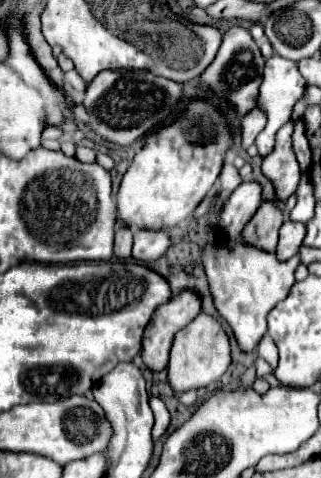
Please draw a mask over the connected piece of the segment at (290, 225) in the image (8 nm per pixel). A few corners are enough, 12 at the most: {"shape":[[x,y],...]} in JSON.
{"shape":[[285,221],[279,229],[277,259],[293,257],[305,225]]}

